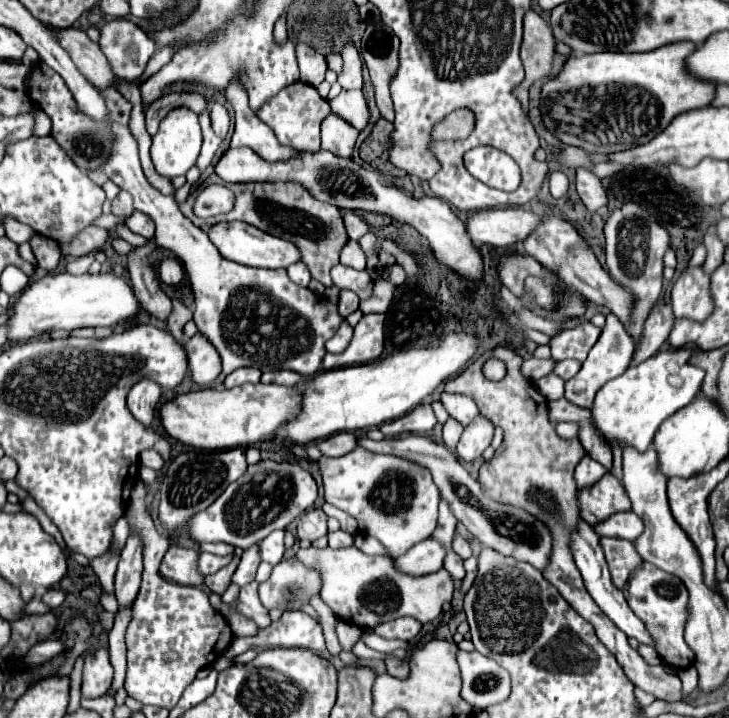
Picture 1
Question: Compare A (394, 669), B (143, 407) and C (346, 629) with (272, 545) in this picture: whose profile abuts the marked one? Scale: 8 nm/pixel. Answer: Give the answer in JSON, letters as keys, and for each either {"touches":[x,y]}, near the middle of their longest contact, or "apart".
{"A":"apart","B":"apart","C":"apart"}

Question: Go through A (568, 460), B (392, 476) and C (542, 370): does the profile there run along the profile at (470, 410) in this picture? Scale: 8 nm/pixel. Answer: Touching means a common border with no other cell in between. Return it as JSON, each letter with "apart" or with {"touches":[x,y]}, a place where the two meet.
{"A":{"touches":[468,397]},"B":"apart","C":"apart"}

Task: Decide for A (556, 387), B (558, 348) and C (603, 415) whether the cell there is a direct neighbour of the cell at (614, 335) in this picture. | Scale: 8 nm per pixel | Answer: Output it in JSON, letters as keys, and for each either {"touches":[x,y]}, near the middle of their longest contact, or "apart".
{"A":{"touches":[564,388]},"B":{"touches":[592,346]},"C":{"touches":[606,382]}}

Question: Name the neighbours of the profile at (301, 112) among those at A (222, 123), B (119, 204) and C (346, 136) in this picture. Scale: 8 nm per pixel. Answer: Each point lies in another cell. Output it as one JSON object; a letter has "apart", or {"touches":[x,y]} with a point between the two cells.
{"A":"apart","B":"apart","C":{"touches":[319,129]}}

